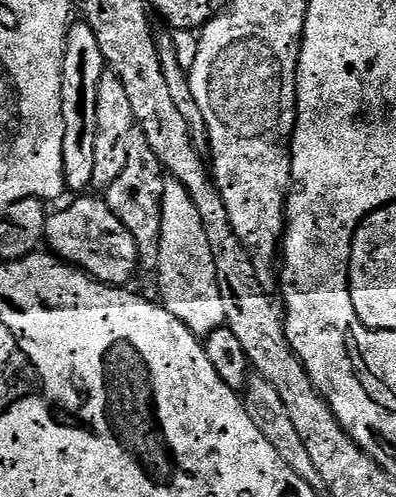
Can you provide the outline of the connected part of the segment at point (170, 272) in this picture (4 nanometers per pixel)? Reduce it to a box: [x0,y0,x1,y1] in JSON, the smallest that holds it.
[155,180,225,336]

